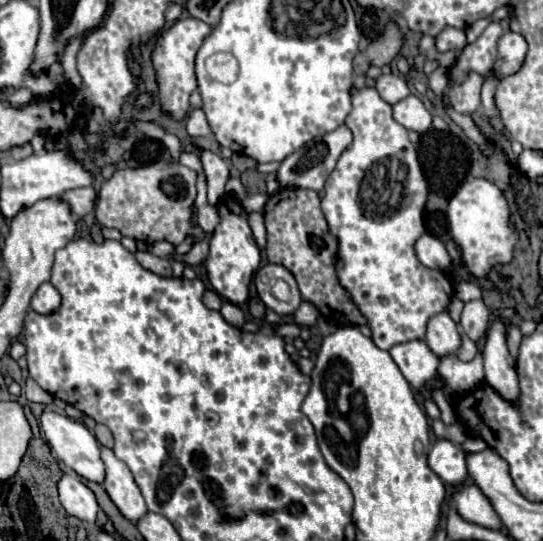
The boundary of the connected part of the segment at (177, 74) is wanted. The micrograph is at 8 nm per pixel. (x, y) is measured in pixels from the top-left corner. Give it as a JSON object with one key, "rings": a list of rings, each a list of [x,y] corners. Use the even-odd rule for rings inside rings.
{"rings":[[[183,18],[167,28],[157,40],[153,52],[153,66],[157,70],[159,82],[159,100],[163,110],[167,110],[173,118],[183,118],[189,112],[189,94],[197,88],[195,78],[195,54],[201,48],[205,36],[211,32],[211,26],[197,18]]]}

